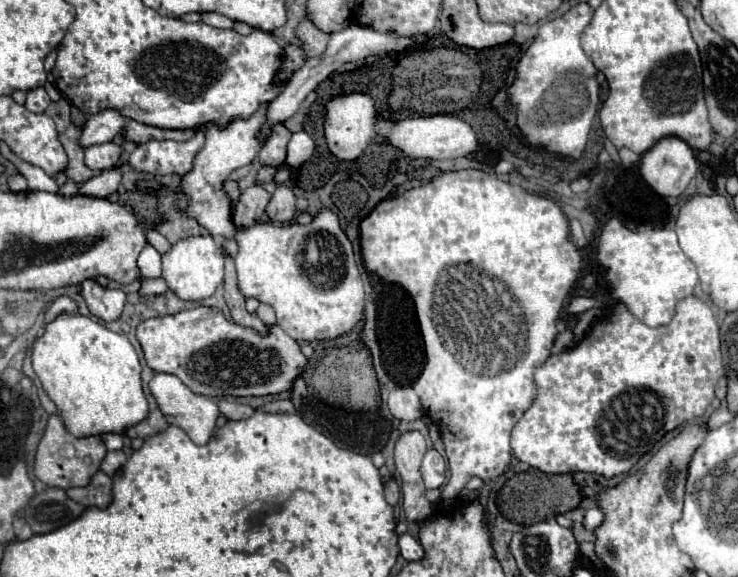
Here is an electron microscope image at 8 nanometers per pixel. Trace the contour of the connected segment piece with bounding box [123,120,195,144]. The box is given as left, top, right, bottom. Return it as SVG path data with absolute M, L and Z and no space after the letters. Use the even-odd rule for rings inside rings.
M127 120L123 134L129 142L143 144L149 140L189 140L195 134L195 130L161 130L161 128L139 124L135 120Z

